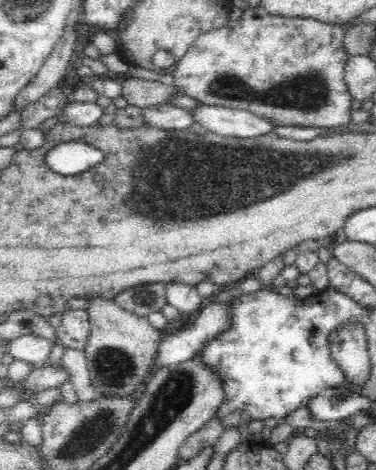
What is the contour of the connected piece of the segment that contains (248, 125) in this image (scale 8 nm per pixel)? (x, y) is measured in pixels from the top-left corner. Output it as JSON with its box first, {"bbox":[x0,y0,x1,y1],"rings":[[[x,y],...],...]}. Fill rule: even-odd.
{"bbox":[190,104,276,138],"rings":[[[198,104],[190,112],[194,123],[202,125],[206,131],[218,136],[255,138],[271,133],[271,129],[276,126],[270,120],[264,120],[244,110]]]}

